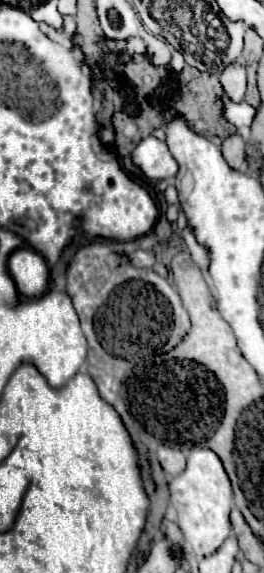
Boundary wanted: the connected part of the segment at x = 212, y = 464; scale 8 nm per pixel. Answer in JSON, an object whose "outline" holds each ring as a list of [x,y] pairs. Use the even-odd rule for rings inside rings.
{"outline":[[[197,447],[189,451],[185,471],[169,481],[169,503],[185,535],[185,543],[195,555],[211,555],[231,535],[229,511],[233,507],[233,491],[221,459],[211,449]]]}

